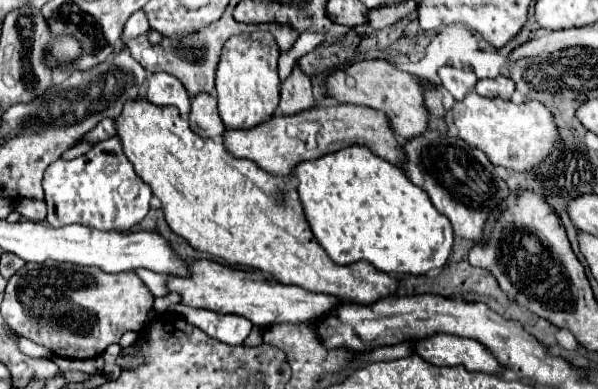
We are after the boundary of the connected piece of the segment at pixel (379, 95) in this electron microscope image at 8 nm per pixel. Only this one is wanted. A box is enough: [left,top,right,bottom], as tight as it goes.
[327,59,433,139]

